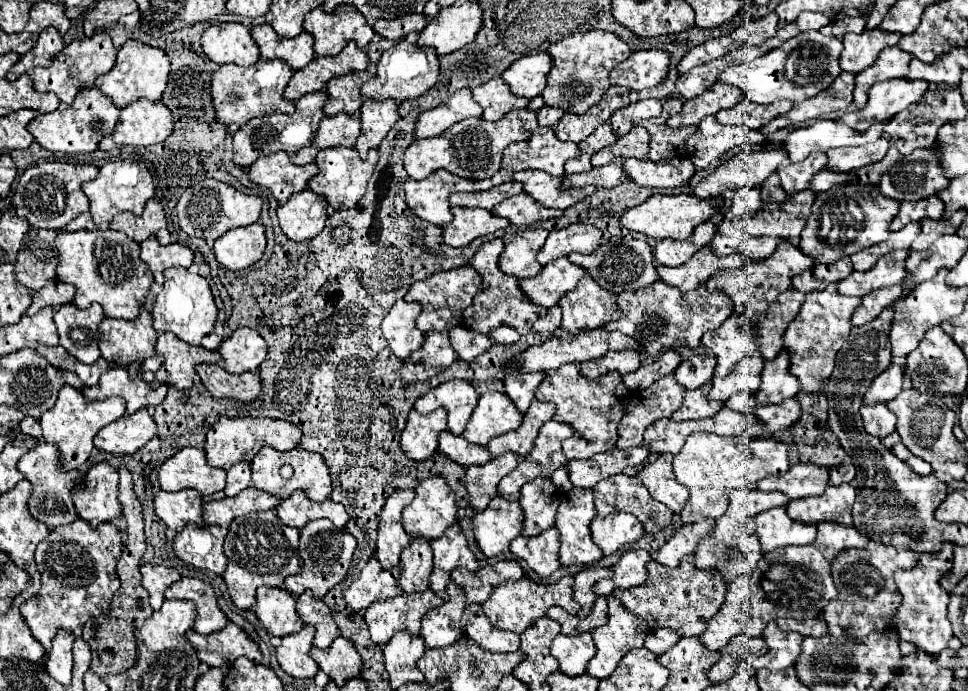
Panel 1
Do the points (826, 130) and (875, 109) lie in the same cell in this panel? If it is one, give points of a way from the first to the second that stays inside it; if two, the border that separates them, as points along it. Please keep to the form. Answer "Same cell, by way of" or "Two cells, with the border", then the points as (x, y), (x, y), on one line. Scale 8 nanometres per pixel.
Two cells, with the border (839, 121), (840, 123), (848, 124), (848, 127), (851, 127), (856, 131), (865, 131), (871, 127), (871, 124), (876, 124), (885, 120), (889, 120)

